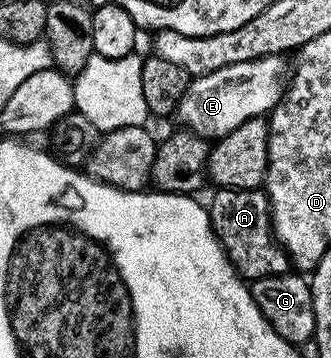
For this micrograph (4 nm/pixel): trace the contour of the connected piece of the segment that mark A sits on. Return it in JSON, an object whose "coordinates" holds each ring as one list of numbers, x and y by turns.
{"coordinates":[[220,188,208,203,214,237,222,243,235,272,247,282,288,272,286,252,274,239,270,219,270,202,262,188]]}

